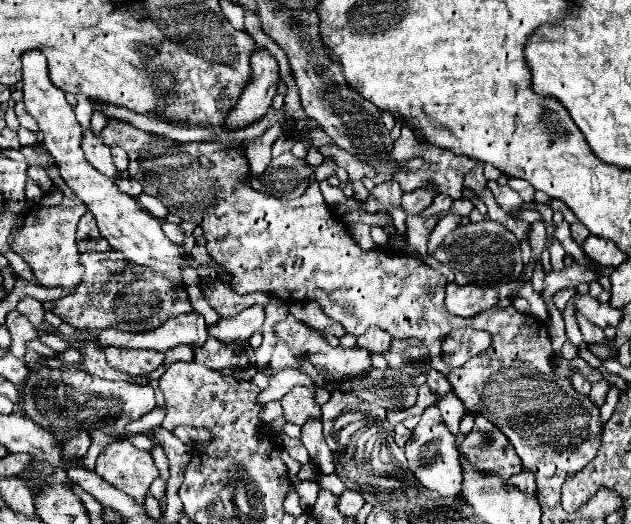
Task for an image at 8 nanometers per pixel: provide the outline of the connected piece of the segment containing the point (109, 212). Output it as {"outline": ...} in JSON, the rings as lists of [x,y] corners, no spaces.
{"outline":[[[27,50],[21,56],[23,64],[23,102],[25,110],[37,120],[39,128],[43,130],[43,144],[49,150],[49,154],[55,158],[61,178],[67,182],[71,190],[75,190],[77,198],[83,200],[85,208],[95,216],[95,222],[99,226],[99,232],[103,238],[107,238],[109,246],[119,252],[127,262],[133,262],[137,266],[149,268],[155,276],[169,278],[169,280],[181,280],[181,272],[187,266],[195,266],[193,258],[183,254],[183,248],[179,244],[173,244],[161,230],[161,222],[153,218],[149,212],[141,210],[135,202],[135,198],[119,192],[115,182],[111,178],[105,178],[101,172],[97,172],[85,158],[81,150],[81,124],[75,118],[73,108],[65,100],[65,94],[53,86],[49,78],[47,58],[41,50]]]}

